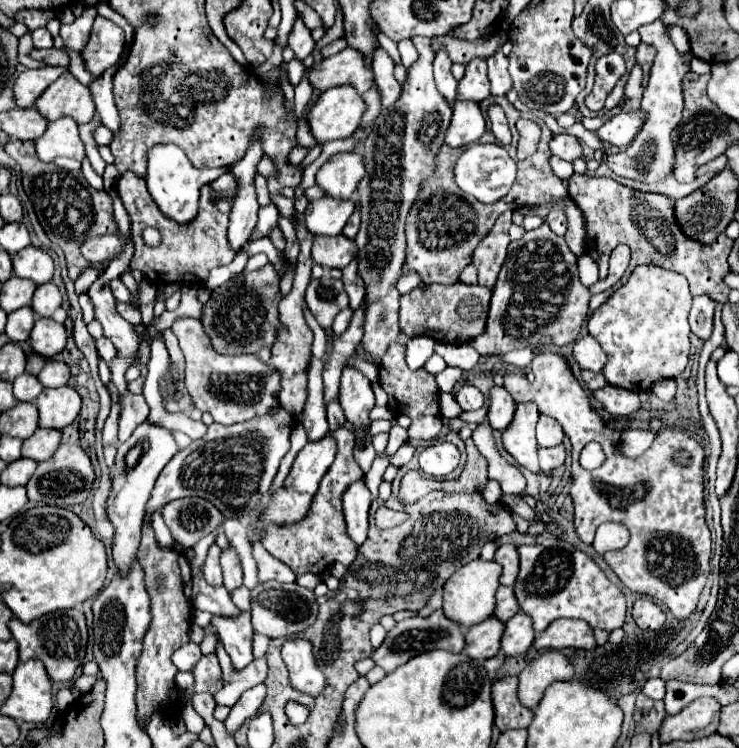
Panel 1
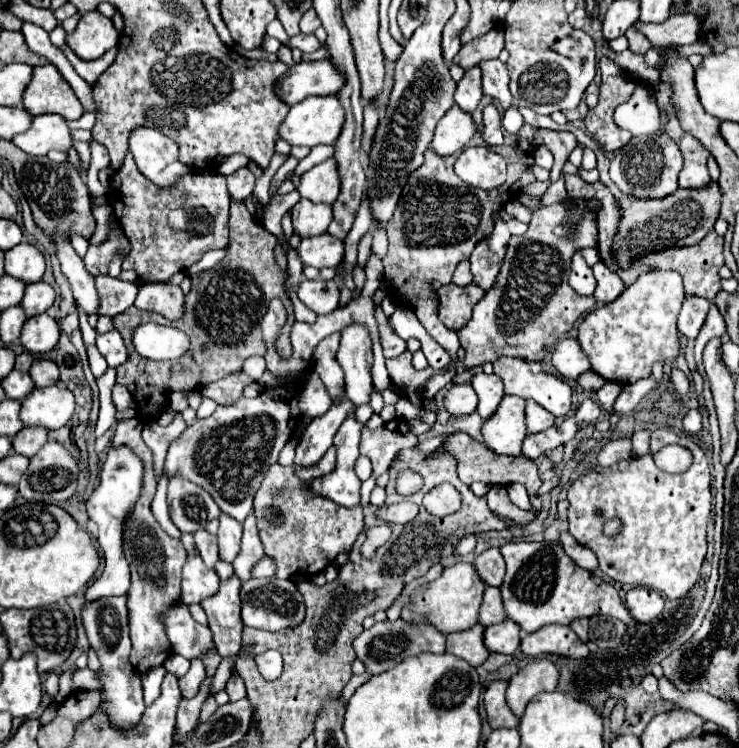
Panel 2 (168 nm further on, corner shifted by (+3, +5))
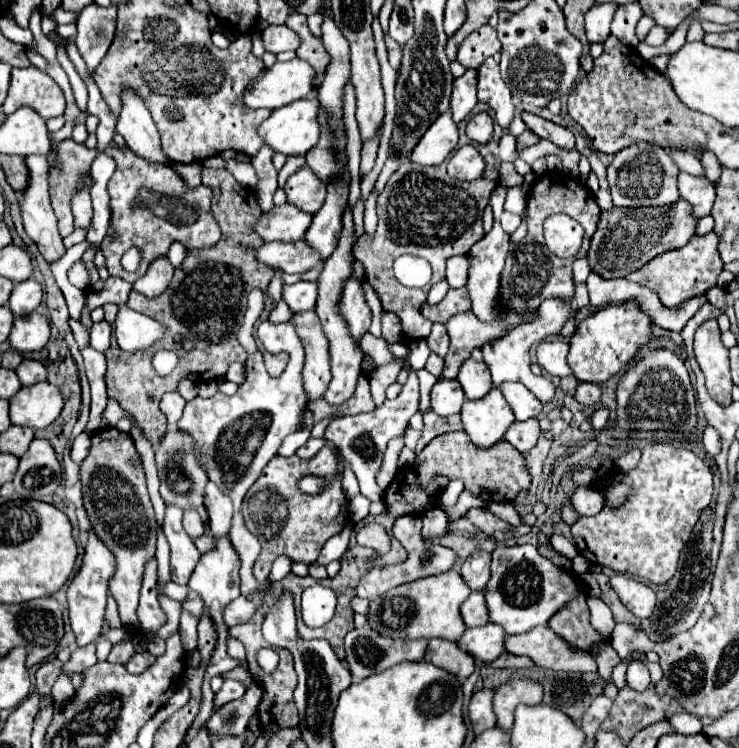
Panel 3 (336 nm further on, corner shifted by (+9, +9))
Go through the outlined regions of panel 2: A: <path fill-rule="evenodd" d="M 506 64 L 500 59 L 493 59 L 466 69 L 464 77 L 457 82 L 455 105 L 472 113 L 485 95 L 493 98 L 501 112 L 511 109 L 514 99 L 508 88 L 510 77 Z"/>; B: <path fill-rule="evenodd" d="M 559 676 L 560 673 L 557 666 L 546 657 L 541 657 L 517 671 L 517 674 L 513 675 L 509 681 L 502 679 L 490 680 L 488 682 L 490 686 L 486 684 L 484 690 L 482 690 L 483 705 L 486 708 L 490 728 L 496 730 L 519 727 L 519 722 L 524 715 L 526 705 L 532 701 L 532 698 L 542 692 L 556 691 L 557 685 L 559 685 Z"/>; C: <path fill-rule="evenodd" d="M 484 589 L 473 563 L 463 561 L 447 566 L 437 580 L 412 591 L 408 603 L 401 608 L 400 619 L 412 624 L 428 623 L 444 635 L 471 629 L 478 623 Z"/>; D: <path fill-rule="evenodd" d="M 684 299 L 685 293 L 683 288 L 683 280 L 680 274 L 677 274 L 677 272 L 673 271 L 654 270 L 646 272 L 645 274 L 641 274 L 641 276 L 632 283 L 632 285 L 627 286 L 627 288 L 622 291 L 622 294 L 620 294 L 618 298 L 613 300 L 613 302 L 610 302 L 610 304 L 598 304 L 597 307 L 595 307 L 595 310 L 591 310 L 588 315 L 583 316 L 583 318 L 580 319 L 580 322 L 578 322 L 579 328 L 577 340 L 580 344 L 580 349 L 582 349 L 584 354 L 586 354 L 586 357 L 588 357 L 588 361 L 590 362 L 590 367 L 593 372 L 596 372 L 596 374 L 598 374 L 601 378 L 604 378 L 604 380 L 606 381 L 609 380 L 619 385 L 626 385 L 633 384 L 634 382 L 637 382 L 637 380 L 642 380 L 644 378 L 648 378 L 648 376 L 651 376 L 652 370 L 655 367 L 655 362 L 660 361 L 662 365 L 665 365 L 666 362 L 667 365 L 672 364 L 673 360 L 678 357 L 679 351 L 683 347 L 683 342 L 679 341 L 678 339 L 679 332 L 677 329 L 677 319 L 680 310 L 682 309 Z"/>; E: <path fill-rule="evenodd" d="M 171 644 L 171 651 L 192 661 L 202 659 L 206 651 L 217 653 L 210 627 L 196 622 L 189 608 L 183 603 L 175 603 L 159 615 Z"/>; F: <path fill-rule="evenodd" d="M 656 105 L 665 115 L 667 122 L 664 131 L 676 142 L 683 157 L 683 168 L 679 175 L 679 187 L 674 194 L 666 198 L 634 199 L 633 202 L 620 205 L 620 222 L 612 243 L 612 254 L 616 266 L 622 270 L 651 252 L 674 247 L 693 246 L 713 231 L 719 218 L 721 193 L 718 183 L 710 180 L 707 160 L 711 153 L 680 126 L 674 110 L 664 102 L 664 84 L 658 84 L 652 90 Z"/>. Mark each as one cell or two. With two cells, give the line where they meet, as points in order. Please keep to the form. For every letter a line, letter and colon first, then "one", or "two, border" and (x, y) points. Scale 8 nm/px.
A: two, border (479, 66), (481, 70), (481, 91), (484, 94)
B: two, border (507, 681), (504, 692), (505, 701), (509, 709), (519, 719)
C: one
D: one
E: one
F: two, border (711, 182), (703, 187), (679, 187)

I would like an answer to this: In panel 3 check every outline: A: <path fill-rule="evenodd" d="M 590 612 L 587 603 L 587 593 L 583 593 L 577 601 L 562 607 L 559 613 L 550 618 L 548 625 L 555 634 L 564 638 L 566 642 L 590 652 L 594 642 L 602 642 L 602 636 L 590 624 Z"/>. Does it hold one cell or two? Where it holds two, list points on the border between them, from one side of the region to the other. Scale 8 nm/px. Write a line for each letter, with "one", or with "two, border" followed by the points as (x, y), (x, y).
A: one

